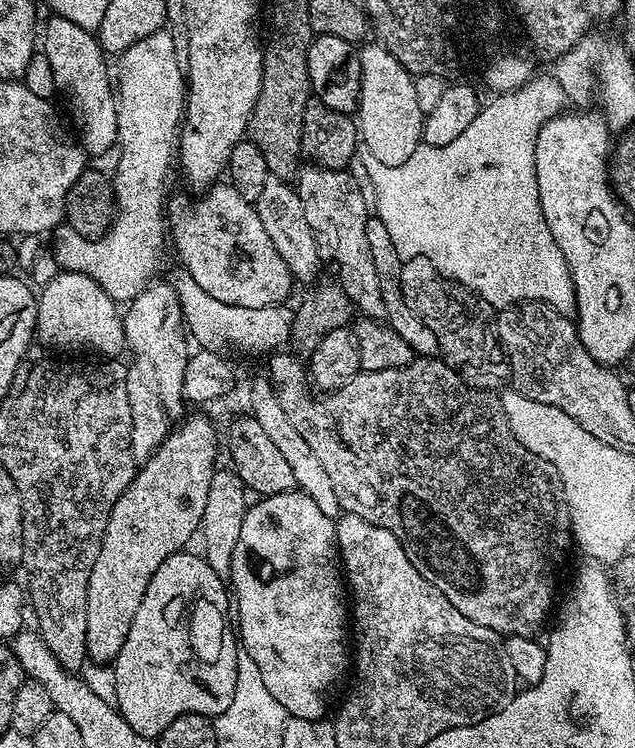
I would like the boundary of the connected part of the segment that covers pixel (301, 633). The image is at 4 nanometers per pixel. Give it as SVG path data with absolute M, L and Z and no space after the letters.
M293 490L266 496L255 501L247 509L237 544L234 546L232 569L230 577L230 592L234 597L234 616L238 621L238 640L242 650L254 658L258 670L262 674L262 682L266 682L266 690L278 698L280 705L285 708L289 716L319 720L325 715L324 707L328 704L328 691L350 672L350 604L346 599L346 584L342 579L342 568L338 563L338 549L336 547L336 520L322 514L317 503L303 491Z

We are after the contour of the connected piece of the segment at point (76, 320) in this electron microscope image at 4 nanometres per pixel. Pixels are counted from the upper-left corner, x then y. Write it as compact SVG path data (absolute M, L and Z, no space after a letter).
M57 271L50 283L41 287L36 301L36 336L44 344L52 348L61 348L61 353L76 354L72 352L97 352L100 358L116 358L120 351L126 348L124 342L124 317L116 301L102 290L102 286L86 273Z

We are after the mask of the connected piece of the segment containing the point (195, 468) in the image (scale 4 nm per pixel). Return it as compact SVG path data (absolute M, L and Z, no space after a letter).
M192 416L181 419L180 424L169 431L168 436L158 446L158 450L150 459L143 461L139 465L136 477L130 482L123 494L114 502L114 510L110 510L108 515L108 524L104 527L104 537L102 546L98 550L98 558L94 558L94 570L90 570L90 586L88 587L88 597L86 598L86 646L88 647L87 659L96 664L111 665L115 661L116 655L122 650L122 642L126 642L126 634L130 634L130 622L134 622L134 614L138 614L138 606L142 602L142 594L146 594L146 586L150 586L150 578L154 578L154 570L166 562L175 552L183 552L189 547L192 535L201 531L201 520L206 505L206 494L209 493L212 475L217 472L218 463L216 463L216 428L204 416Z

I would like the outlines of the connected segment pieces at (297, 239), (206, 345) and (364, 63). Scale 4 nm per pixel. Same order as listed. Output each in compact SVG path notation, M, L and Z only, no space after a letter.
M268 179L262 194L254 202L259 218L262 220L263 229L267 237L274 242L278 257L289 268L289 273L297 285L311 285L320 272L322 253L316 244L314 234L310 230L310 222L306 222L306 210L302 206L299 191L287 180Z
M187 274L181 275L180 281L175 281L176 297L180 300L180 309L184 312L184 323L191 339L196 340L201 349L204 350L228 350L224 348L237 348L240 352L264 352L269 350L280 350L291 341L291 328L293 313L286 310L284 306L273 306L260 309L247 309L246 306L227 305L218 302L209 294L203 292L198 284Z
M378 42L365 43L358 52L360 57L360 102L356 111L361 141L371 150L374 158L384 166L400 166L414 154L423 141L424 113L415 93L415 77L384 46Z

